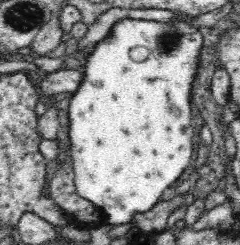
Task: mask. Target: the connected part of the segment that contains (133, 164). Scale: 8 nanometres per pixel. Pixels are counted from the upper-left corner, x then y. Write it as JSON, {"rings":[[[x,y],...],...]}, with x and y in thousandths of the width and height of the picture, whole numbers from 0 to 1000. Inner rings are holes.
{"rings":[[[717,69],[708,86],[633,86],[633,78],[492,78],[458,110],[450,139],[392,188],[367,200],[367,224],[354,233],[354,261],[338,282],[342,331],[333,355],[300,384],[288,404],[288,559],[292,559],[292,641],[300,641],[300,682],[317,780],[354,816],[379,820],[425,857],[442,906],[458,918],[508,918],[542,910],[542,894],[571,869],[617,861],[638,837],[654,833],[675,796],[675,780],[733,739],[767,690],[788,682],[804,645],[804,592],[813,588],[817,535],[800,531],[800,396],[804,339],[821,314],[825,273],[833,265],[833,208],[842,208],[842,139],[829,110],[800,102],[800,90],[758,69]],[[600,192],[617,208],[608,241],[596,249],[558,249],[550,200]]]}

